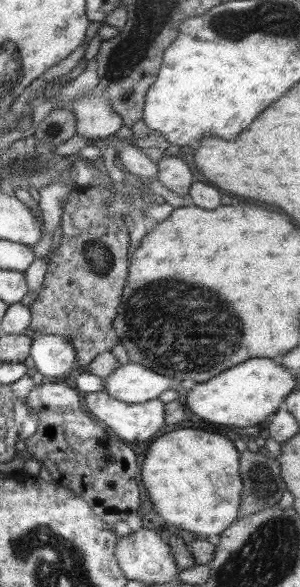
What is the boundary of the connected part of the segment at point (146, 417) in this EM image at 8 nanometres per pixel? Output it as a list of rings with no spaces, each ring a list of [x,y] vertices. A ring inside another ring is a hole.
[[[102,389],[94,393],[86,393],[84,401],[86,402],[86,409],[88,409],[89,415],[106,427],[106,431],[108,429],[114,431],[124,441],[146,441],[164,423],[164,406],[158,399],[128,405],[122,401],[112,399]]]

